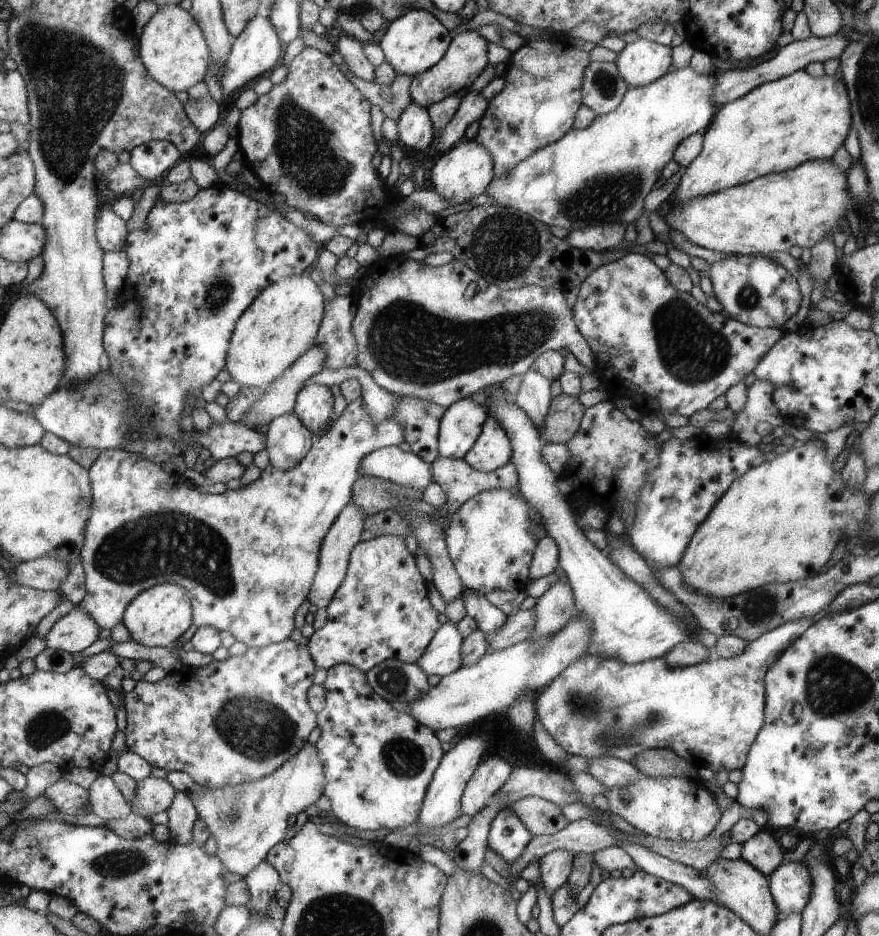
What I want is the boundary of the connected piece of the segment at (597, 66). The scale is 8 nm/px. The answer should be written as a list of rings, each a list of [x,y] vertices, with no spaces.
[[[591,61],[583,70],[581,103],[597,116],[607,114],[619,105],[627,88],[614,63]]]

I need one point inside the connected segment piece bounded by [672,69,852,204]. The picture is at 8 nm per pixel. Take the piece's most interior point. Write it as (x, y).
(778, 125)

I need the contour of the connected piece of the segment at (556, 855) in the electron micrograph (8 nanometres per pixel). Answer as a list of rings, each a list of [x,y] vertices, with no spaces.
[[[553,850],[545,854],[539,864],[539,890],[543,888],[549,896],[567,882],[572,870],[572,856],[567,850]]]

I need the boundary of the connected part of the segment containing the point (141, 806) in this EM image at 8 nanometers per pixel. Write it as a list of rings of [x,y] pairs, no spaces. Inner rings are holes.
[[[149,776],[138,782],[131,806],[135,814],[149,818],[172,807],[176,797],[175,786],[169,780]]]

